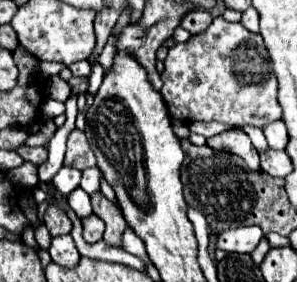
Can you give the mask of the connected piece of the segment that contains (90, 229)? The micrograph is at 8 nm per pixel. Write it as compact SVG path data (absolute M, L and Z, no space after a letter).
M97 215L83 217L83 219L81 219L81 225L83 225L83 239L85 239L87 243L97 243L97 241L103 239L105 225L103 225L103 221L101 221Z

